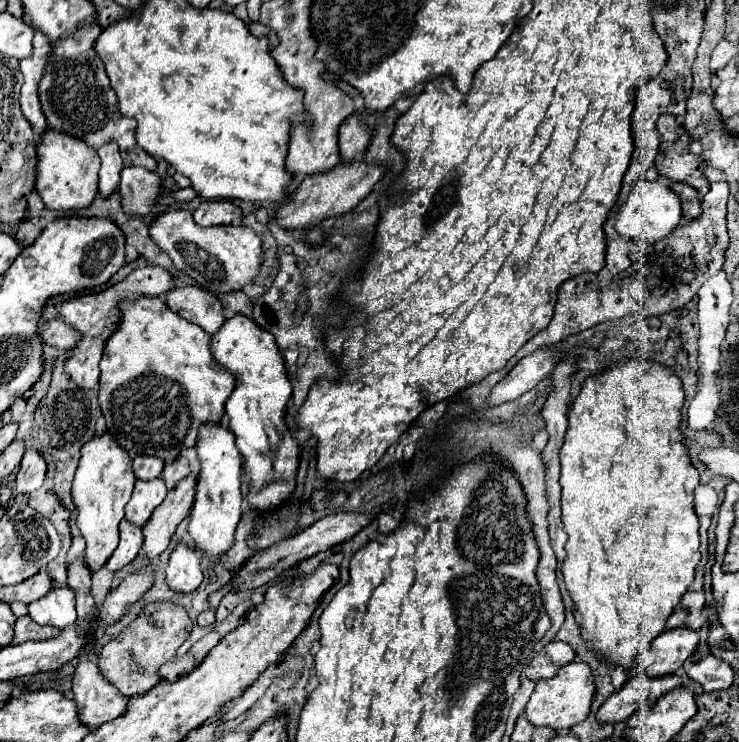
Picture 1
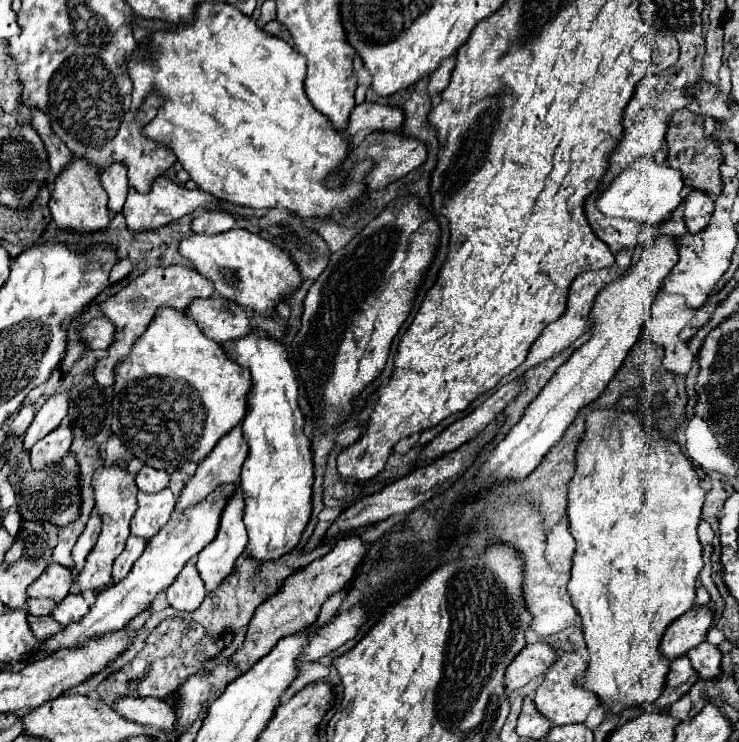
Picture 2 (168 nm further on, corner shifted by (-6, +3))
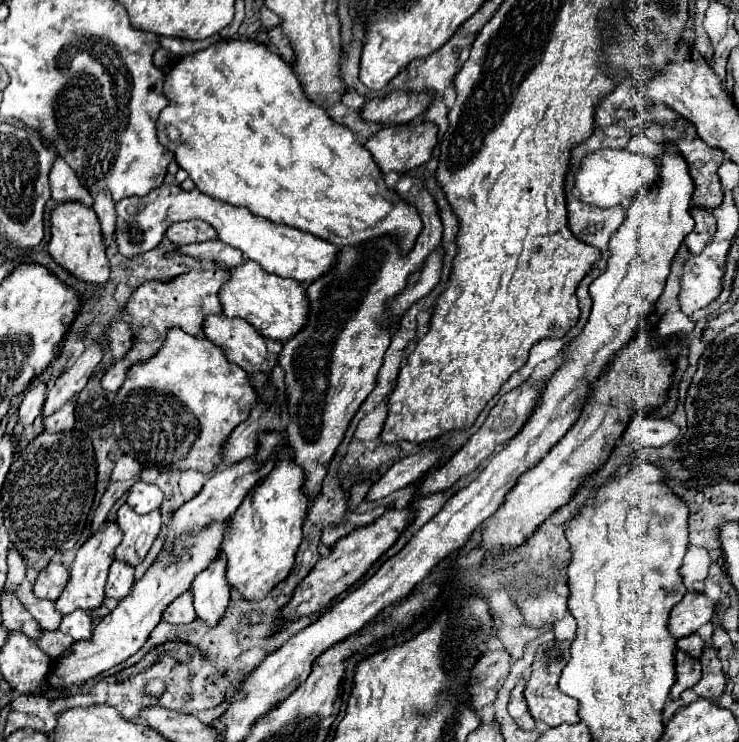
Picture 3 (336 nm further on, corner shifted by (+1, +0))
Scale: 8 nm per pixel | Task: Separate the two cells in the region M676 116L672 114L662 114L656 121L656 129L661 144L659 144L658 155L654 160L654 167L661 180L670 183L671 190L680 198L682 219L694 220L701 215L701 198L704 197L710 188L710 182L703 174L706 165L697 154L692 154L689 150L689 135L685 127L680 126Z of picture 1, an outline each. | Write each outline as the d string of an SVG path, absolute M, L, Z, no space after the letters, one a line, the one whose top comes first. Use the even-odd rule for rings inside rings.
M662 114L656 121L661 144L654 167L661 180L685 182L702 198L710 188L710 182L703 174L706 165L700 156L689 150L689 135L675 118L672 114Z
M670 181L670 187L680 198L682 219L694 220L701 215L701 198L693 186L685 182Z

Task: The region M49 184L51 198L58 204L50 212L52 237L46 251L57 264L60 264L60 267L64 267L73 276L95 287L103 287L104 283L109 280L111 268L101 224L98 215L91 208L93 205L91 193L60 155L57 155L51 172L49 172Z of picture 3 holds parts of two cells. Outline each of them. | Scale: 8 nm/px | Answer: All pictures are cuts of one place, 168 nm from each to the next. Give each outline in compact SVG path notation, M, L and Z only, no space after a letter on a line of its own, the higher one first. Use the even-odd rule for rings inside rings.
M57 155L55 163L49 172L49 184L51 188L51 198L58 203L68 200L80 201L92 207L93 198L88 189L78 179L72 168L65 163L64 158Z
M68 200L58 203L51 210L49 217L52 237L46 249L48 254L57 264L60 264L60 267L64 267L73 276L95 287L103 287L104 283L109 280L111 268L101 224L93 208L80 201Z

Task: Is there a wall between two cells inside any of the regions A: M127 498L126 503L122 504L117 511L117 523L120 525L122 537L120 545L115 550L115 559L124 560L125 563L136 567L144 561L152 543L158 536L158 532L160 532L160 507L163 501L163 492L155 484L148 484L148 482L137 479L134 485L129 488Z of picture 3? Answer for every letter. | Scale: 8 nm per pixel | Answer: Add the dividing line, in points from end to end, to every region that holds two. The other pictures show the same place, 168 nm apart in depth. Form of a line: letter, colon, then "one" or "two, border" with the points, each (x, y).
A: two, border (126, 503), (140, 514), (147, 513), (156, 508), (159, 509)

